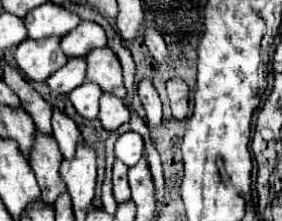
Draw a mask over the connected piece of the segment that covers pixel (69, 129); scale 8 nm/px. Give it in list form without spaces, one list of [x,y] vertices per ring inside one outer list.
[[[59,108],[53,110],[53,136],[65,160],[71,160],[75,156],[77,142],[81,140],[81,132],[77,130],[77,124],[67,114],[63,114]]]

